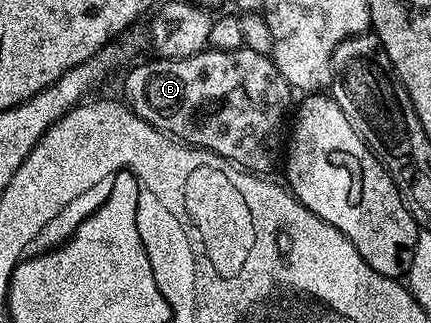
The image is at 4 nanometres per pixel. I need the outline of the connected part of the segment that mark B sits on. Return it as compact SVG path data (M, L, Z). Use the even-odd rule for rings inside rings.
M243 45L231 51L207 49L192 57L154 57L151 60L151 63L139 62L134 65L139 67L131 66L131 71L126 75L126 84L122 87L123 93L126 94L126 106L136 112L145 123L150 123L163 135L229 159L243 171L259 177L269 176L269 171L277 163L279 166L280 156L284 151L284 132L287 130L288 116L292 111L292 88L288 81L284 81L280 69L276 69L269 55L261 55L251 47Z

